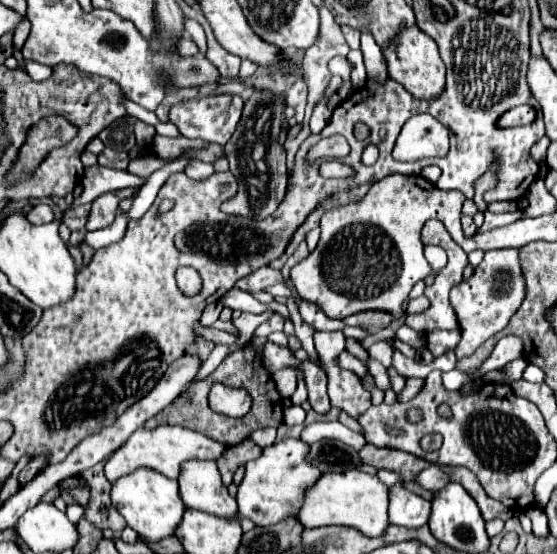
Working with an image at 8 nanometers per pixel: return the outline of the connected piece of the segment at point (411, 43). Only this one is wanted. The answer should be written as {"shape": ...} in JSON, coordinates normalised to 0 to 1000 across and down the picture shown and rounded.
{"shape":[[[749,47],[720,51],[716,61],[709,61],[709,69],[702,72],[702,79],[684,87],[684,94],[688,94],[688,105],[695,112],[698,137],[706,144],[713,144],[716,152],[724,152],[727,162],[738,166],[745,177],[770,181],[770,177],[795,166],[795,159],[799,159],[799,116],[788,101],[781,72],[770,69],[763,58],[756,58]]]}

